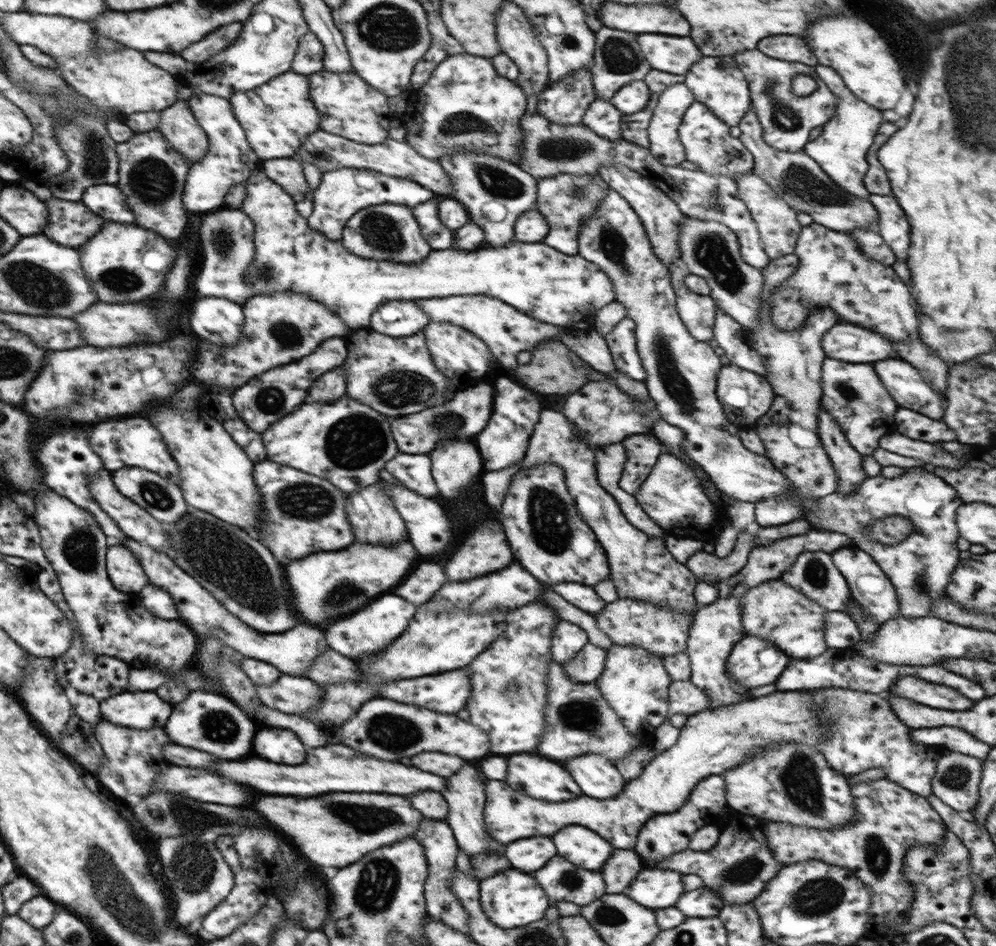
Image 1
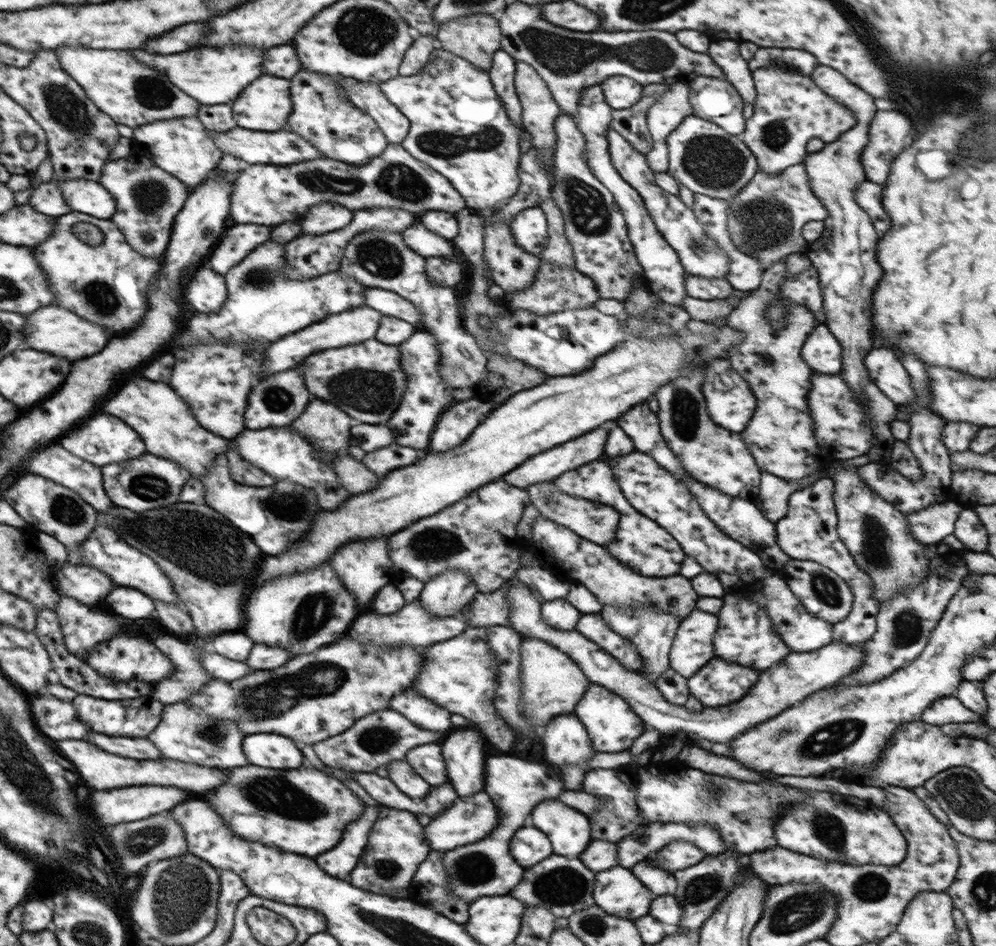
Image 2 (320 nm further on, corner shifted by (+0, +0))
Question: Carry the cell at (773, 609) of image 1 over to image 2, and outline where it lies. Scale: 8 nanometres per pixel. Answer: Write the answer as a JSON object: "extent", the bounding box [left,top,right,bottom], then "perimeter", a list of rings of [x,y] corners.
{"extent":[714,591,792,670],"perimeter":[[[738,591],[723,596],[724,606],[718,614],[719,625],[715,632],[714,654],[726,662],[735,662],[754,670],[766,670],[778,665],[792,650],[779,637],[765,608],[740,596]]]}

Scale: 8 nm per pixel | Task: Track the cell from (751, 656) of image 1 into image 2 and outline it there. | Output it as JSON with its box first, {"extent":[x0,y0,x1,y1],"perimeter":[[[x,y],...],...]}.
{"extent":[687,656,760,706],"perimeter":[[[715,656],[687,679],[689,695],[697,698],[703,706],[726,706],[744,698],[760,672]]]}

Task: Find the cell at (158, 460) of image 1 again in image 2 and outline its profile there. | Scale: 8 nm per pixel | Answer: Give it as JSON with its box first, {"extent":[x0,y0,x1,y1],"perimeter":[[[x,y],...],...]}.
{"extent":[57,411,147,468],"perimeter":[[[101,411],[80,422],[80,426],[74,426],[72,430],[68,430],[68,434],[64,434],[64,438],[57,442],[66,446],[71,454],[87,459],[88,462],[95,463],[101,468],[111,463],[138,458],[142,456],[142,452],[147,452],[146,444],[138,432],[134,432],[128,424],[124,423],[124,420],[117,418],[116,415]]]}

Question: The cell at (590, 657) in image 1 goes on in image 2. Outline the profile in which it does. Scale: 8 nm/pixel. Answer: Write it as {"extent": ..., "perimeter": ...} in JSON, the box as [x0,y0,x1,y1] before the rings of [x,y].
{"extent":[520,638,591,726],"perimeter":[[[536,638],[522,641],[520,647],[523,716],[532,726],[544,726],[552,717],[573,714],[591,681],[582,669],[560,649]]]}

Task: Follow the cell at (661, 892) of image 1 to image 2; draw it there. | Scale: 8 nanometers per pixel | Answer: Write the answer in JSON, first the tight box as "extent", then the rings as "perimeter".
{"extent":[593,865,656,922],"perimeter":[[[618,865],[595,873],[593,898],[606,913],[634,922],[649,914],[656,896],[630,874],[630,869]]]}

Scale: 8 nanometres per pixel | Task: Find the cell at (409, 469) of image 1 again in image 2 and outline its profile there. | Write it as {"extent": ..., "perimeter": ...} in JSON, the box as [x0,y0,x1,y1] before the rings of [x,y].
{"extent":[364,444,426,478],"perimeter":[[[392,444],[392,446],[380,448],[380,450],[376,450],[376,452],[366,454],[366,456],[364,456],[364,464],[366,464],[374,474],[382,478],[387,476],[388,472],[394,470],[394,468],[414,464],[414,462],[420,460],[424,454],[426,454],[424,450],[410,450],[410,448]]]}

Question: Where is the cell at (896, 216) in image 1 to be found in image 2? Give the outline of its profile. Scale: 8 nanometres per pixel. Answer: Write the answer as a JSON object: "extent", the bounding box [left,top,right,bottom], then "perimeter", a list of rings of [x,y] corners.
{"extent":[855,179,890,232],"perimeter":[[[866,179],[855,190],[855,199],[858,206],[868,214],[874,228],[878,232],[886,232],[890,228],[890,218],[882,206],[883,185]]]}

